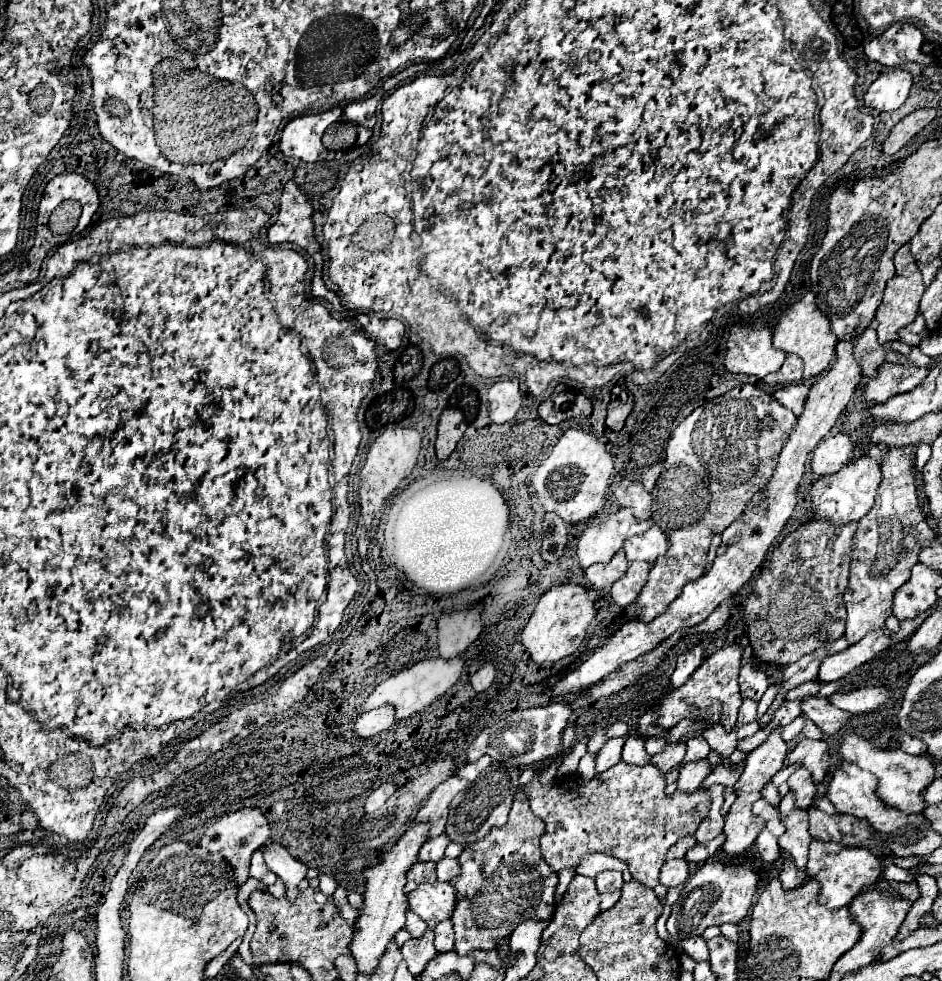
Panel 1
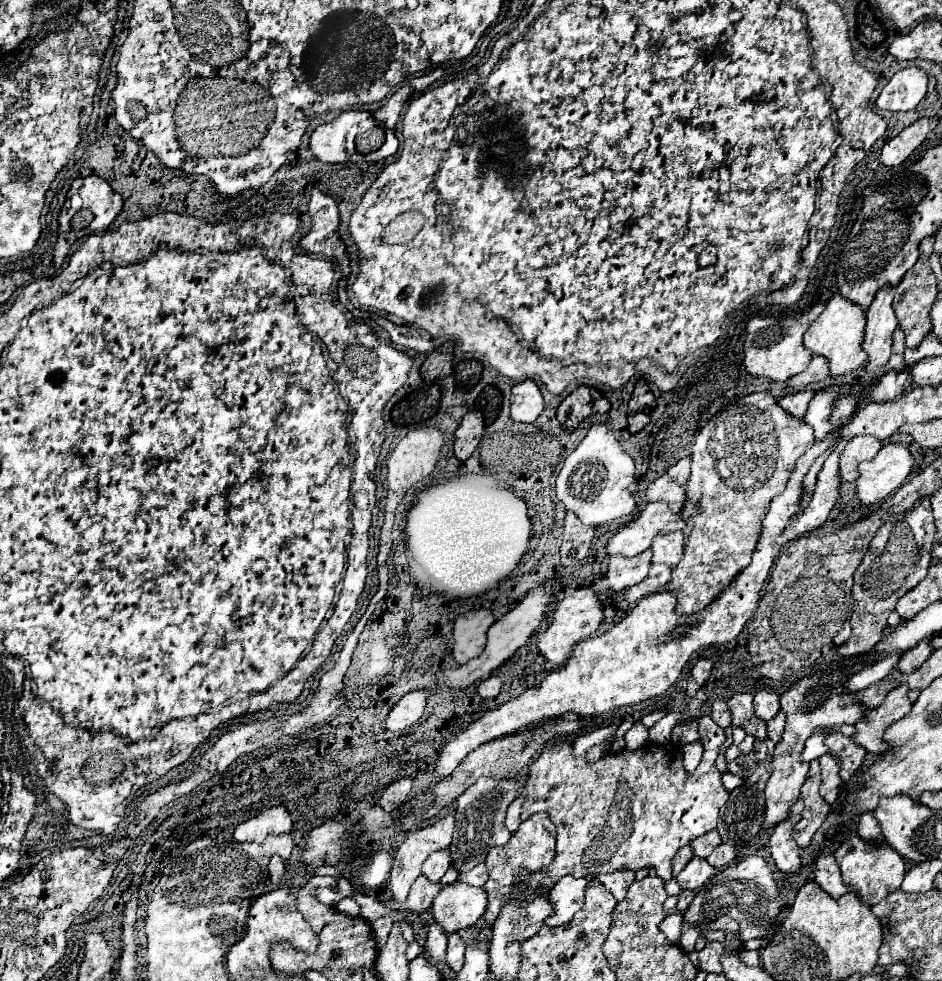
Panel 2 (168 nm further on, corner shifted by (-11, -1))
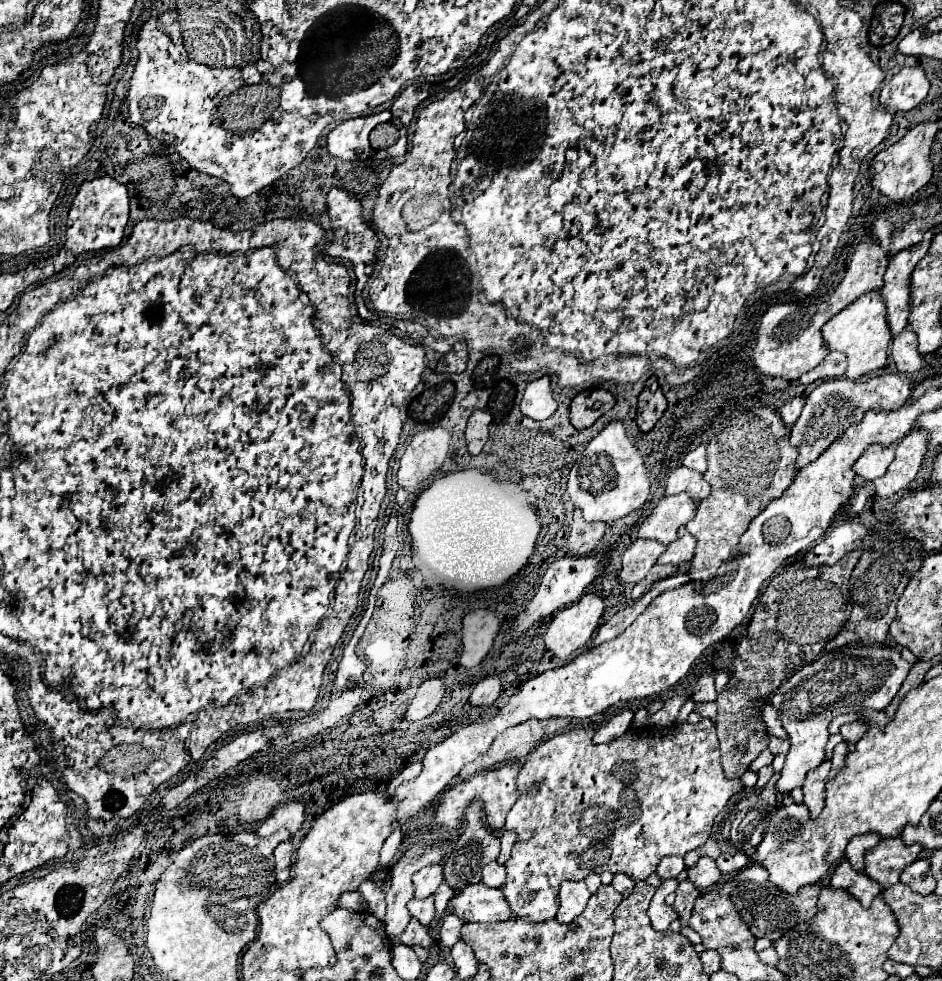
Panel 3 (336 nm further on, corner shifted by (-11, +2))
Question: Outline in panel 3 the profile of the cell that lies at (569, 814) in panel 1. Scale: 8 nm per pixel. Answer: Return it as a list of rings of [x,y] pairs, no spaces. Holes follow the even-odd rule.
[[[710,718],[698,724],[672,724],[668,728],[644,726],[628,728],[620,738],[594,744],[594,728],[564,730],[542,742],[528,754],[520,770],[520,788],[544,780],[534,796],[522,794],[506,818],[506,830],[516,834],[510,860],[504,864],[508,878],[502,892],[516,918],[544,922],[556,916],[558,888],[566,880],[584,880],[588,874],[604,870],[628,874],[632,880],[646,880],[656,872],[664,856],[684,856],[700,848],[708,836],[714,818],[728,800],[742,790],[738,778],[726,778],[720,764],[720,746],[716,726]]]

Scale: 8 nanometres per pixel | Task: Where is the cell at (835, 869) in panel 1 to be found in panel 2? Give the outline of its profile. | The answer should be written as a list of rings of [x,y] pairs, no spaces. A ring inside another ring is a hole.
[[[850,837],[846,839],[836,851],[834,851],[834,859],[842,871],[842,879],[848,887],[852,887],[854,893],[858,893],[858,899],[864,905],[876,905],[878,901],[882,901],[888,893],[896,891],[902,883],[902,877],[906,873],[904,869],[904,859],[890,847],[886,845],[874,845],[868,843],[860,837]]]

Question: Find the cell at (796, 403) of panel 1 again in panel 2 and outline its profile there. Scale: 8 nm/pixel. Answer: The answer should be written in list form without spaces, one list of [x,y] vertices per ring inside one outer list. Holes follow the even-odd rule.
[[[810,389],[798,391],[798,393],[790,393],[790,395],[782,397],[778,403],[780,403],[782,409],[786,409],[788,413],[792,413],[794,417],[804,419],[804,415],[806,415],[806,411],[808,411],[808,405],[810,405],[810,401],[812,401],[812,397],[814,397],[814,393],[816,393],[816,391],[810,391]]]

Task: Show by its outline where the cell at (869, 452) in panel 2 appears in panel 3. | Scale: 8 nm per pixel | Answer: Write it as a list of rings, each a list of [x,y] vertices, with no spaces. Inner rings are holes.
[[[872,444],[864,454],[854,462],[854,472],[864,480],[876,480],[886,474],[890,462],[894,460],[894,446]]]

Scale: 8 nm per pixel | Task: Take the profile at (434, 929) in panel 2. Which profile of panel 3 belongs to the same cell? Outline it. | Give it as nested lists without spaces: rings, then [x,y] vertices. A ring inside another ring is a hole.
[[[448,914],[440,926],[440,940],[444,946],[452,948],[460,940],[460,930],[466,924],[464,918],[458,918],[456,914]]]

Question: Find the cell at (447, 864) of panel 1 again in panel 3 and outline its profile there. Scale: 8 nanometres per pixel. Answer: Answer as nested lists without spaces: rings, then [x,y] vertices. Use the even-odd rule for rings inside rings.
[[[498,862],[484,866],[484,870],[482,870],[482,882],[484,884],[500,888],[504,884],[504,880],[506,880],[506,868],[504,866],[500,866]]]

